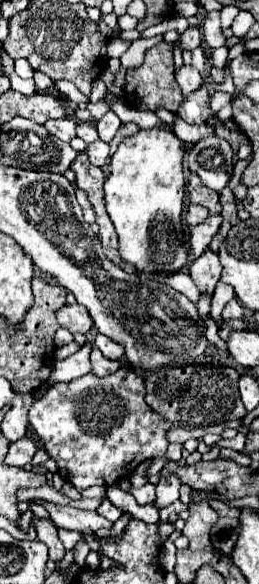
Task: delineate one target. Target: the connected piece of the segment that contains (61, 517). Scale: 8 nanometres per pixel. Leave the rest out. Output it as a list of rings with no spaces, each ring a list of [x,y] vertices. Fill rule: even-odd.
[[[46,502],[44,508],[50,512],[50,520],[58,526],[58,528],[66,528],[66,530],[76,530],[76,532],[98,532],[98,530],[110,530],[112,522],[108,522],[106,518],[98,516],[98,512],[86,512],[80,508],[72,508],[72,506],[60,506],[60,504],[52,504]]]

